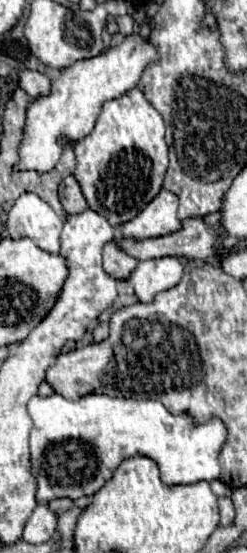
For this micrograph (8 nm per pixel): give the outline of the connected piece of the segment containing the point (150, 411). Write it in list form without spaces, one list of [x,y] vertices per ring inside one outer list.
[[[35,395],[27,405],[33,419],[31,429],[31,473],[37,479],[37,503],[59,497],[81,499],[95,495],[121,465],[123,459],[145,455],[159,465],[161,481],[167,485],[187,485],[195,481],[219,479],[217,453],[227,439],[227,429],[219,419],[195,425],[187,413],[171,415],[163,403],[153,399],[129,399],[109,395],[85,395],[77,401],[63,395]]]

